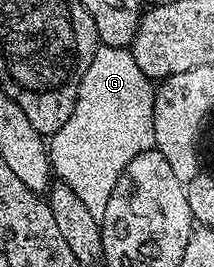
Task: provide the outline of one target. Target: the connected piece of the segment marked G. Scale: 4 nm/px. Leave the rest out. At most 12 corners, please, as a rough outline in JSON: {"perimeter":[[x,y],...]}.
{"perimeter":[[99,45],[68,124],[57,179],[98,219],[154,146],[155,83],[129,48]]}

